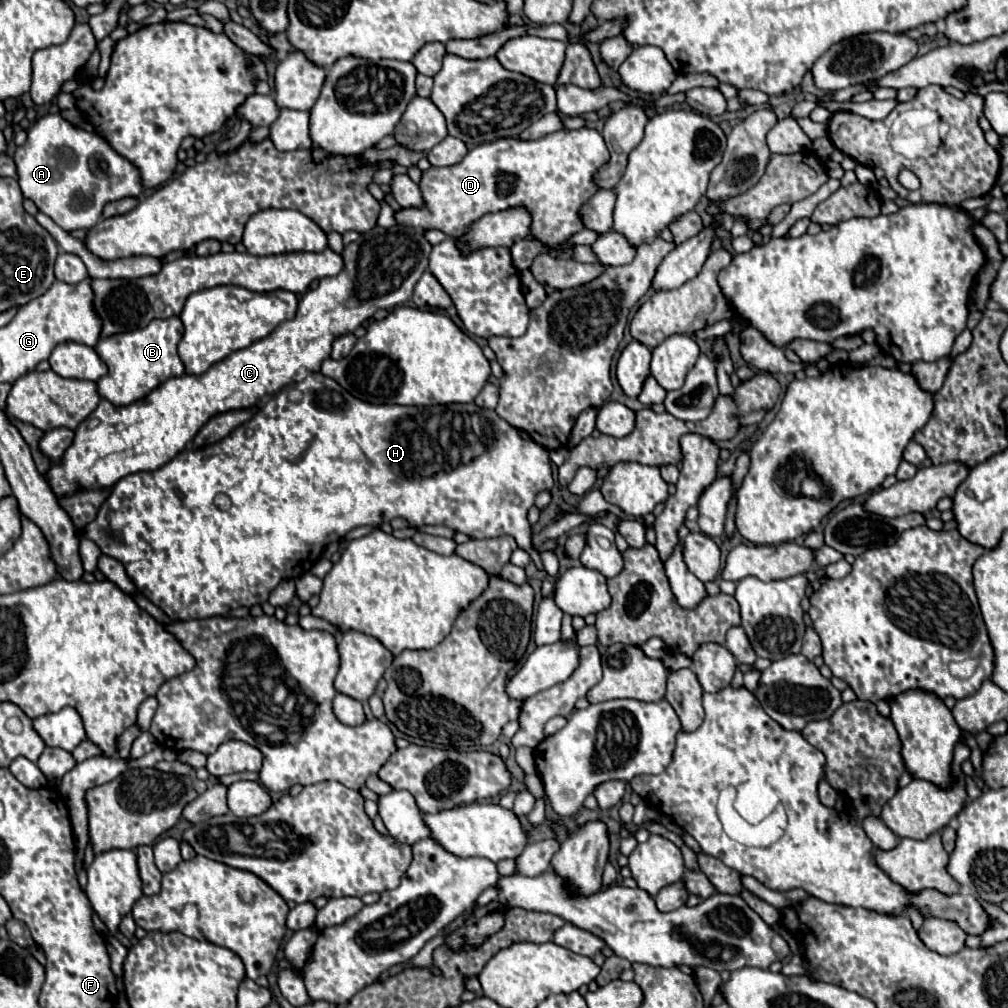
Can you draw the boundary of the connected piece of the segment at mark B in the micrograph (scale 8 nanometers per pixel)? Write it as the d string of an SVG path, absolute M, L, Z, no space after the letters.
M171 316L165 320L153 320L149 326L141 330L101 338L95 350L107 364L109 372L97 382L99 394L117 406L127 406L147 396L147 392L153 392L167 378L181 376L185 372L185 366L177 354L177 344L181 336L183 322L179 316Z

